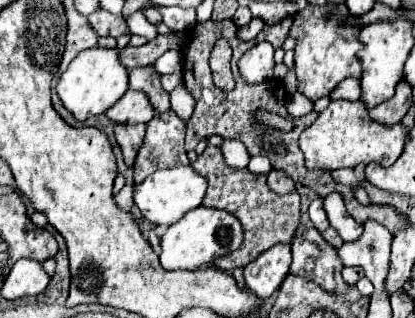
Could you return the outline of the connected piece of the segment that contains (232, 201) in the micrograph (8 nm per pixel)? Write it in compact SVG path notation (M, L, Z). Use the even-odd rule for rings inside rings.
M207 146L191 166L196 172L203 174L203 178L207 178L207 182L209 182L203 204L235 214L245 228L243 246L239 250L215 260L215 266L229 272L237 266L247 266L261 252L271 248L271 244L291 242L291 236L295 234L295 230L299 226L299 192L297 190L283 194L283 196L271 192L271 188L267 188L265 174L253 174L247 168L237 170L237 168L227 166L220 148L216 146Z

